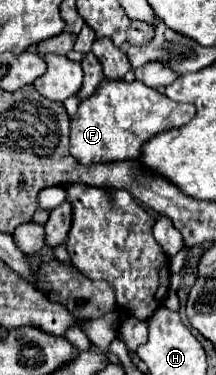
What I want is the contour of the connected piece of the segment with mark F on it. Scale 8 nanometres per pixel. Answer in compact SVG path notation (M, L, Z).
M102 80L94 94L80 102L70 122L70 154L80 164L138 160L142 146L156 134L184 126L196 114L192 104L172 102L158 90L148 88L140 80Z

